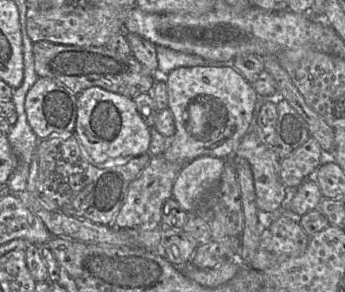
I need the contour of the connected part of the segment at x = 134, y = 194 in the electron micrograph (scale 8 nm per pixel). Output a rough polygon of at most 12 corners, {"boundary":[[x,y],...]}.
{"boundary":[[154,156],[112,225],[155,228],[183,166]]}

